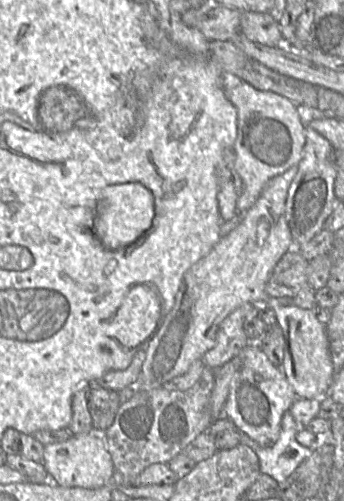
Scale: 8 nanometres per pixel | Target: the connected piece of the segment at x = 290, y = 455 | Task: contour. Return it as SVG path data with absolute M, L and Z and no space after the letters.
M288 411L283 415L281 432L271 447L262 447L245 433L239 431L241 444L250 447L258 456L260 472L284 483L300 463L309 457L313 449L300 445L296 440L298 424Z

